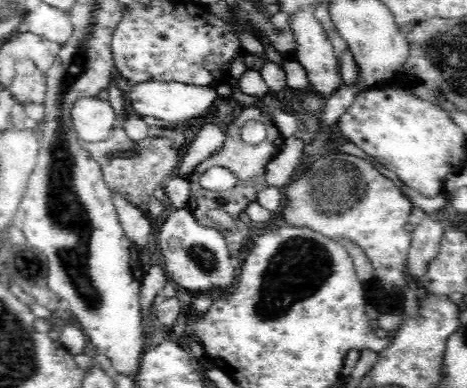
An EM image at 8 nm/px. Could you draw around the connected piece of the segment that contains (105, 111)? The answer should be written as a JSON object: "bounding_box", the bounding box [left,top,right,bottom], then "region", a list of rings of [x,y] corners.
{"bounding_box":[71,96,119,142],"region":[[[97,96],[79,98],[71,108],[71,115],[77,136],[85,142],[107,140],[119,123],[109,101]]]}

